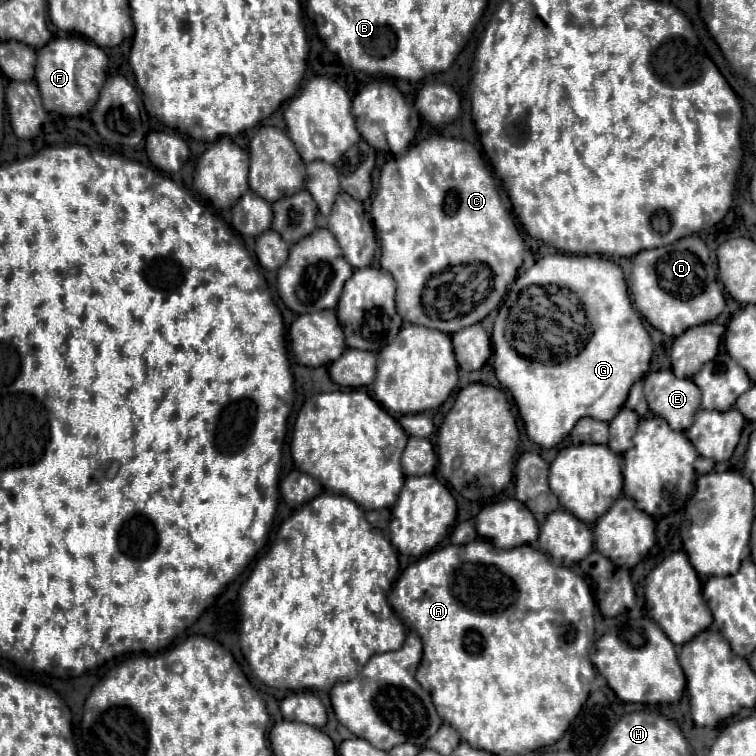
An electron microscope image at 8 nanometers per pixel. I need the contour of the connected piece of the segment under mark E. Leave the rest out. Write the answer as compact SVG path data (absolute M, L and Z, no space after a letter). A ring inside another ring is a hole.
M670 369L650 373L644 379L644 395L650 411L668 421L676 431L686 431L700 409L700 389L692 379L678 379Z

